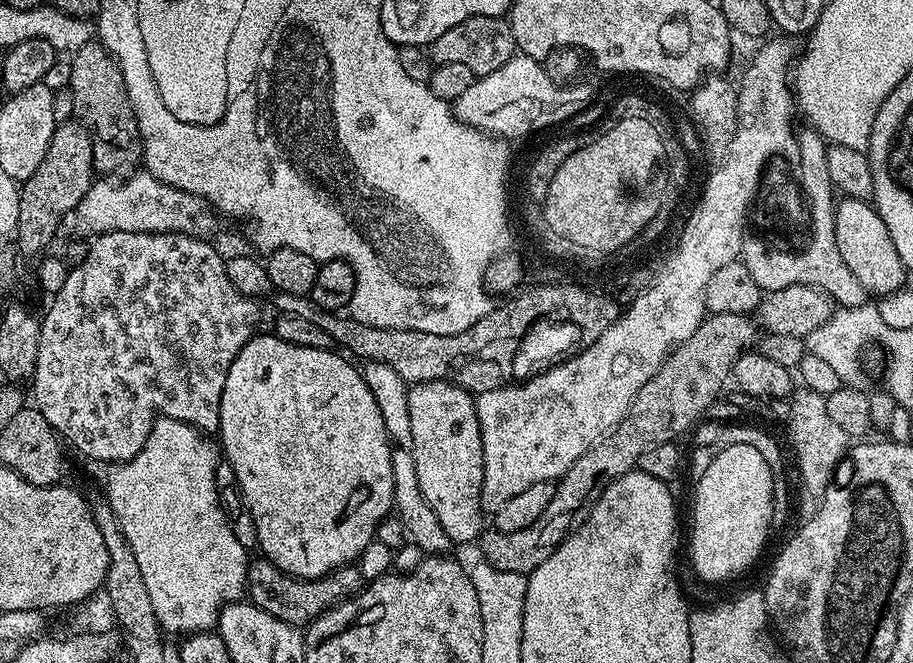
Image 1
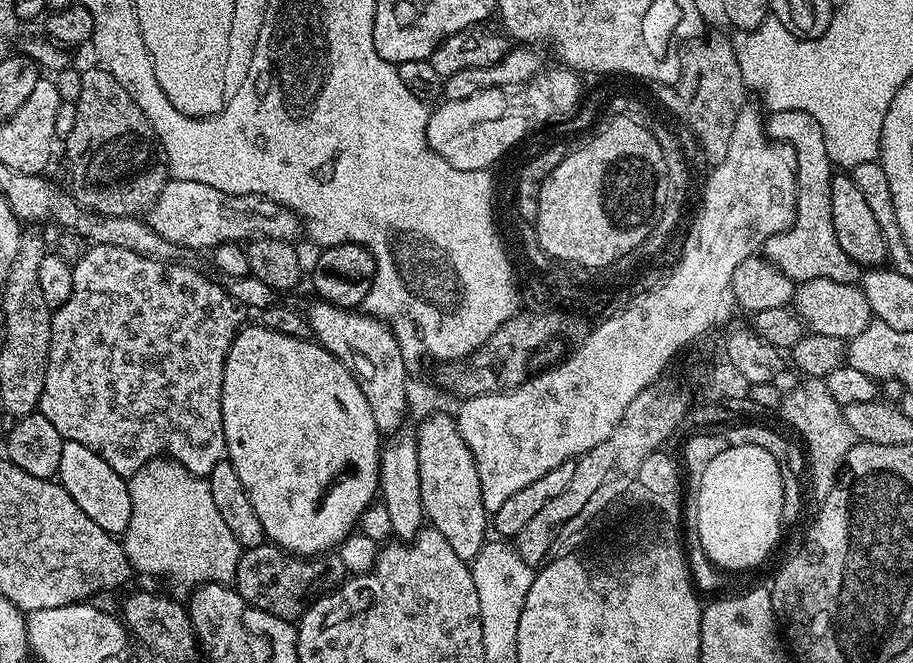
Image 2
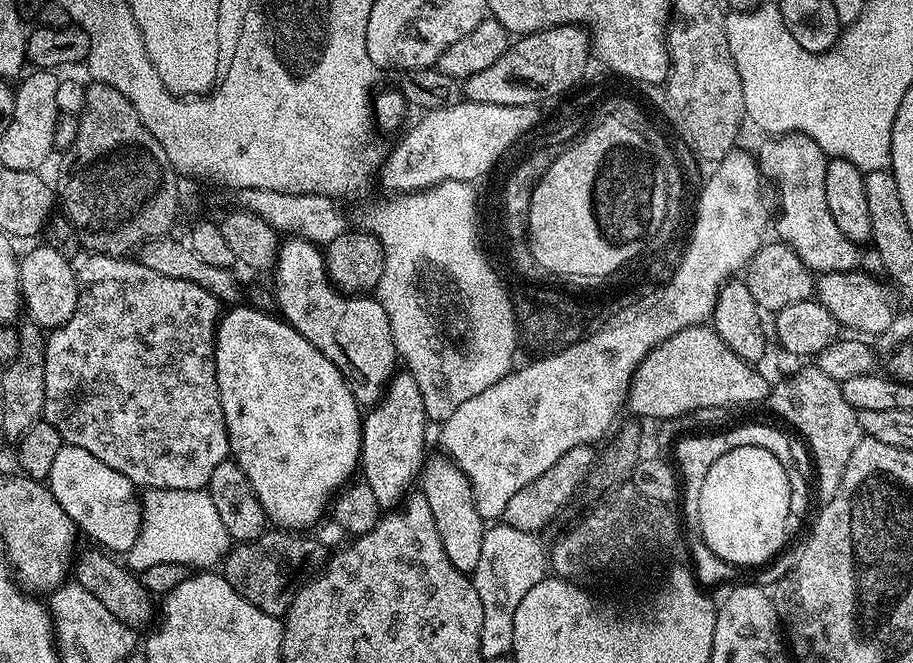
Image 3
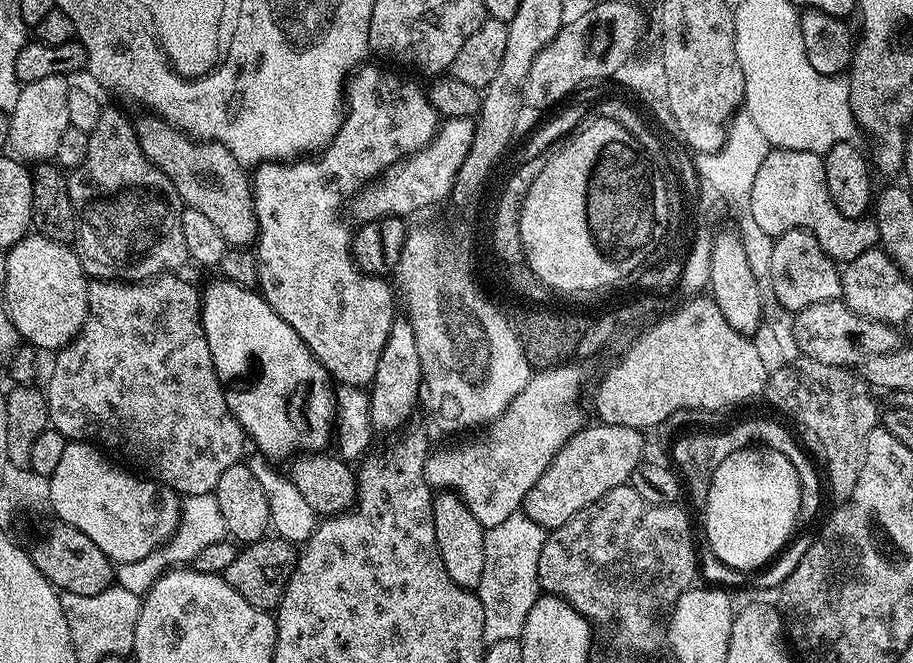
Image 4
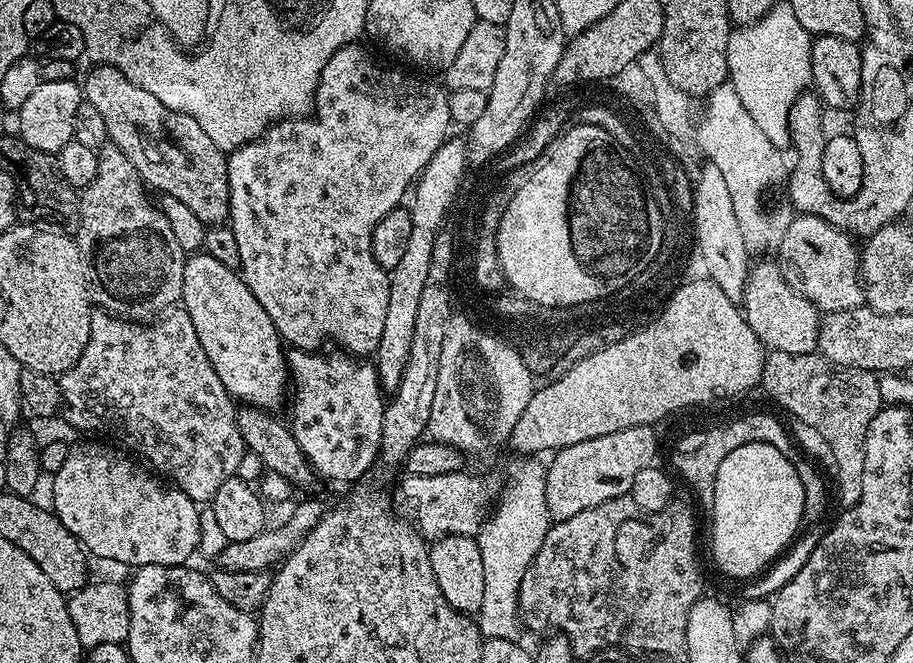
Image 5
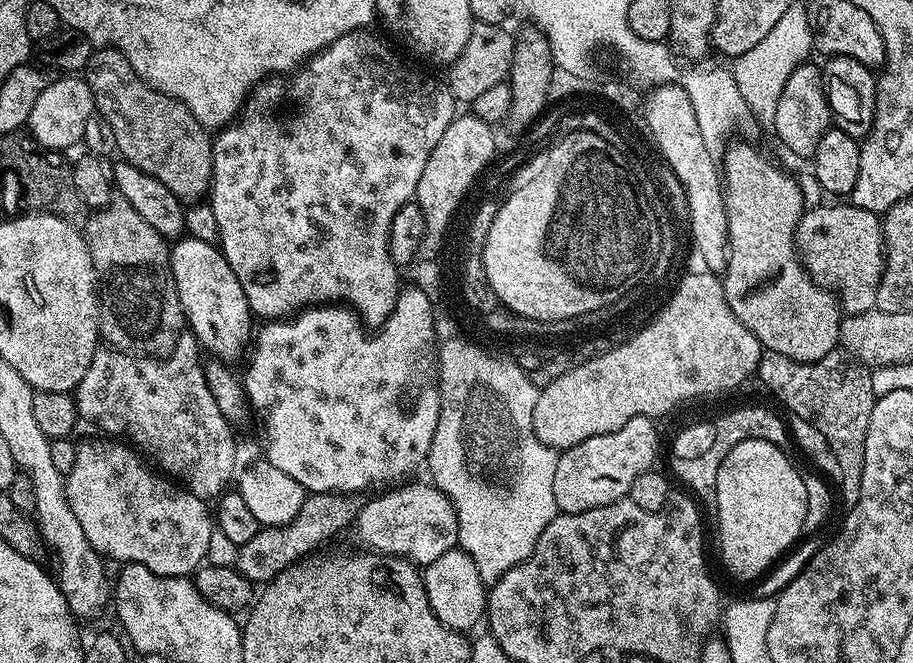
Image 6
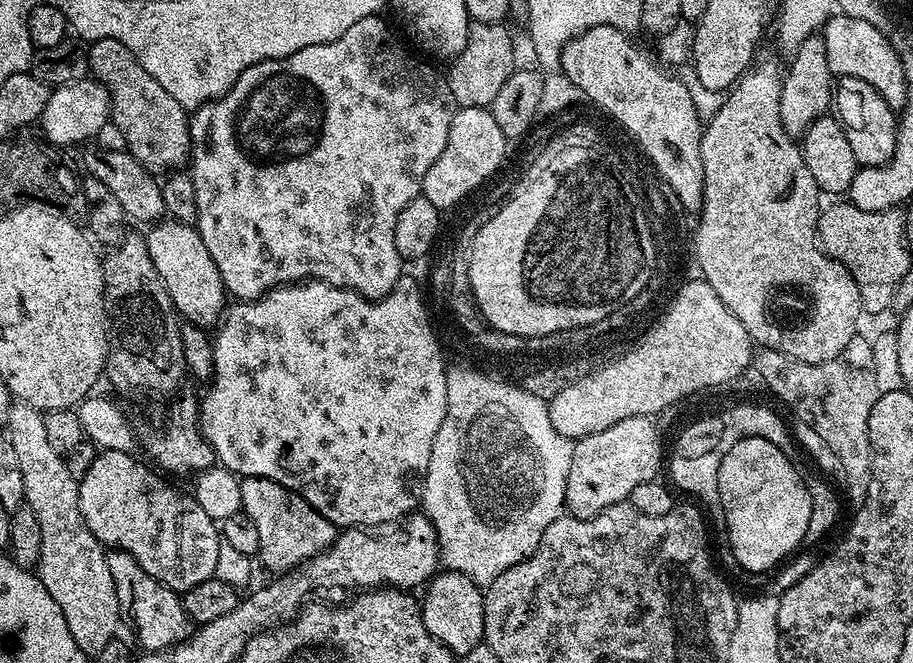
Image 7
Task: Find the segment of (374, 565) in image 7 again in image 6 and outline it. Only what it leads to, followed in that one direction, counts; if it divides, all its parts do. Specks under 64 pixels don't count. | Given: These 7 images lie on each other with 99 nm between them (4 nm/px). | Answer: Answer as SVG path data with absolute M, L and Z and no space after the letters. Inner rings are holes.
M404 482L367 501L354 523L356 540L361 549L379 552L382 556L402 556L417 566L442 558L457 547L456 510L447 496L431 483Z

